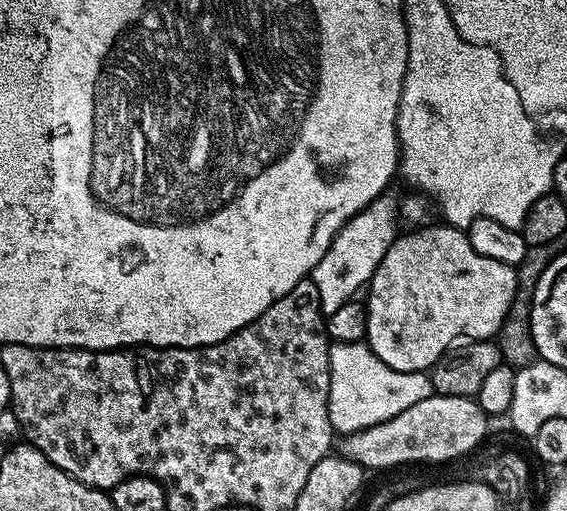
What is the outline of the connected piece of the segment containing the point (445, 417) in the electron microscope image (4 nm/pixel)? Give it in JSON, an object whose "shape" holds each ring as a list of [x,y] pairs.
{"shape":[[[433,394],[381,424],[348,434],[342,452],[367,471],[407,463],[441,463],[473,450],[484,439],[487,423],[488,414],[474,398]]]}

